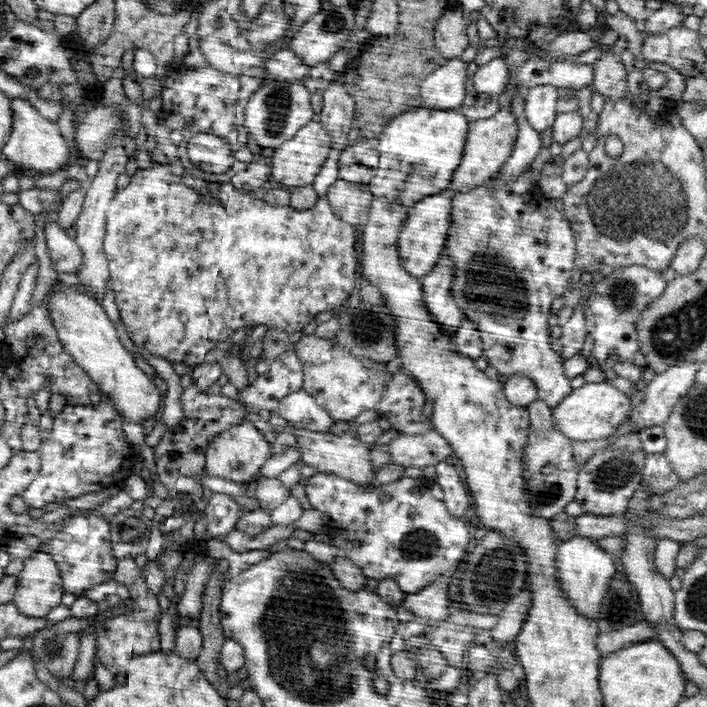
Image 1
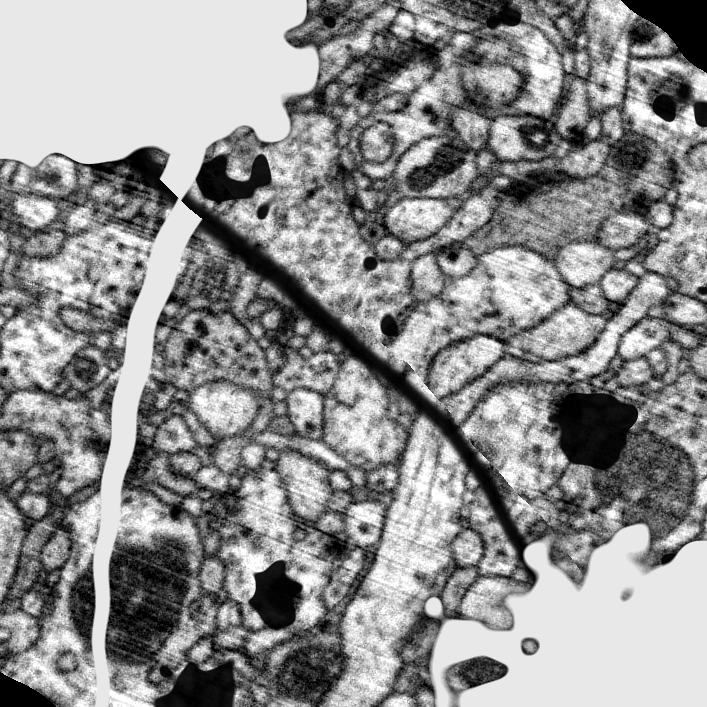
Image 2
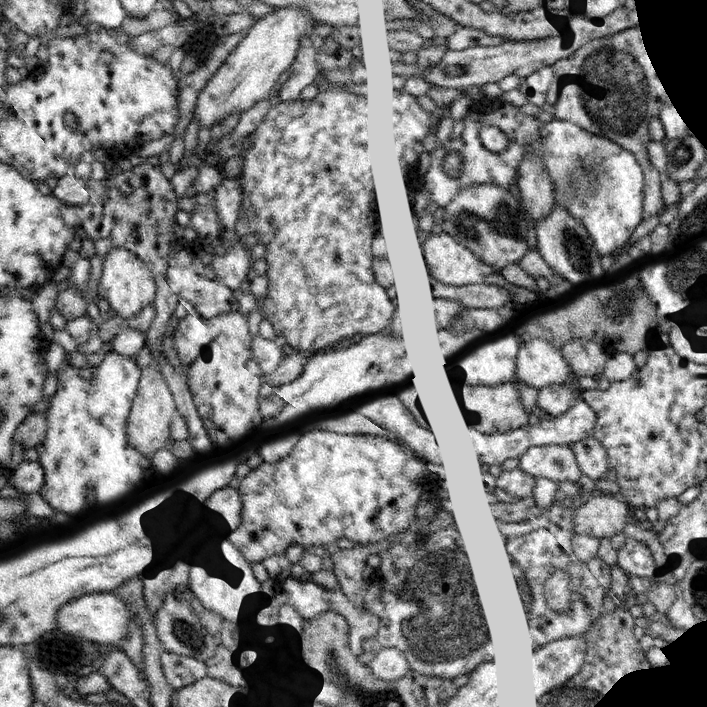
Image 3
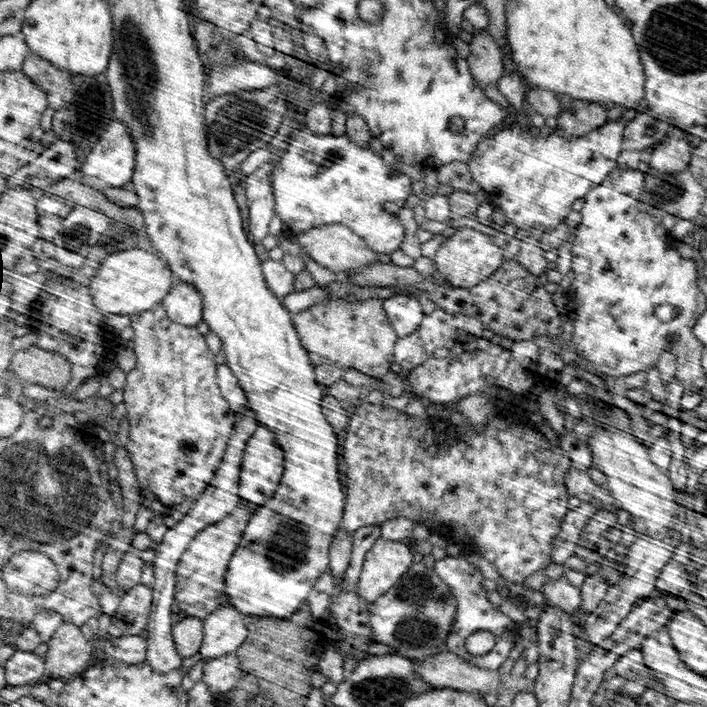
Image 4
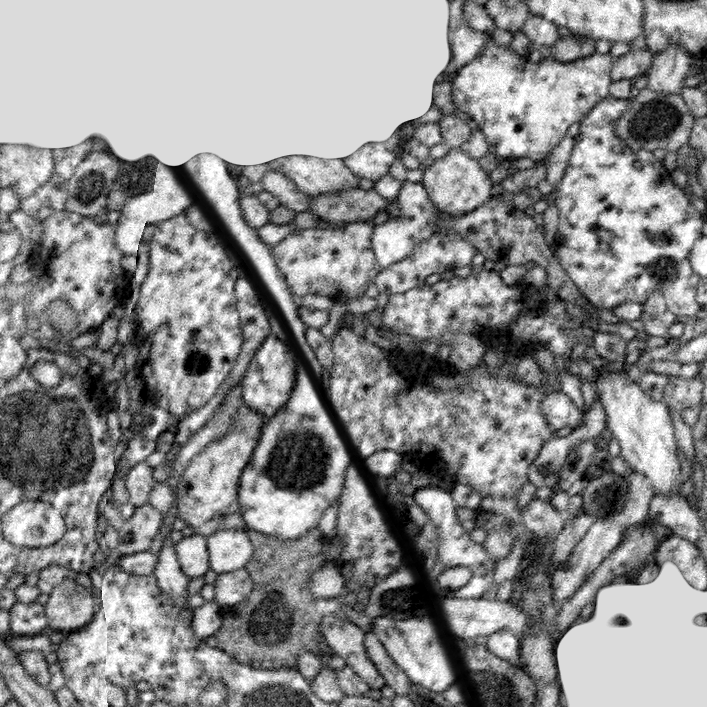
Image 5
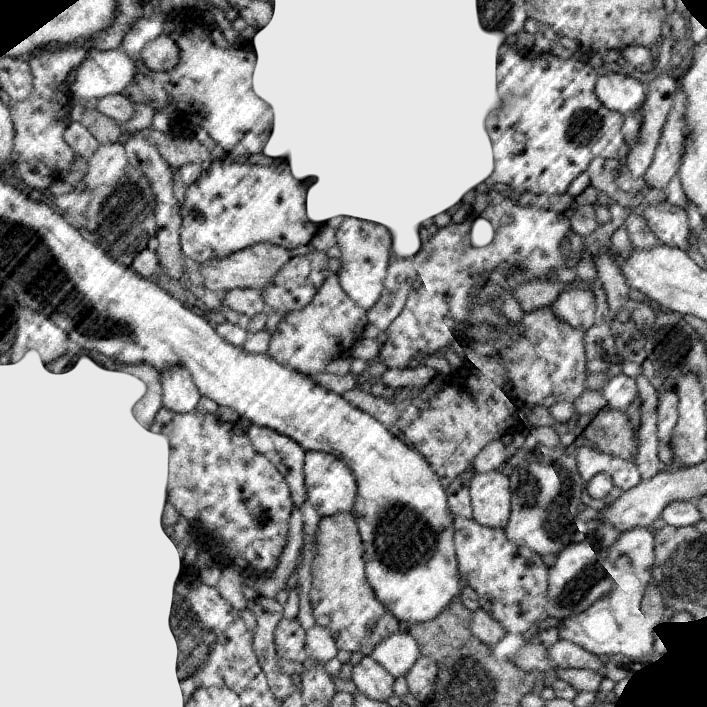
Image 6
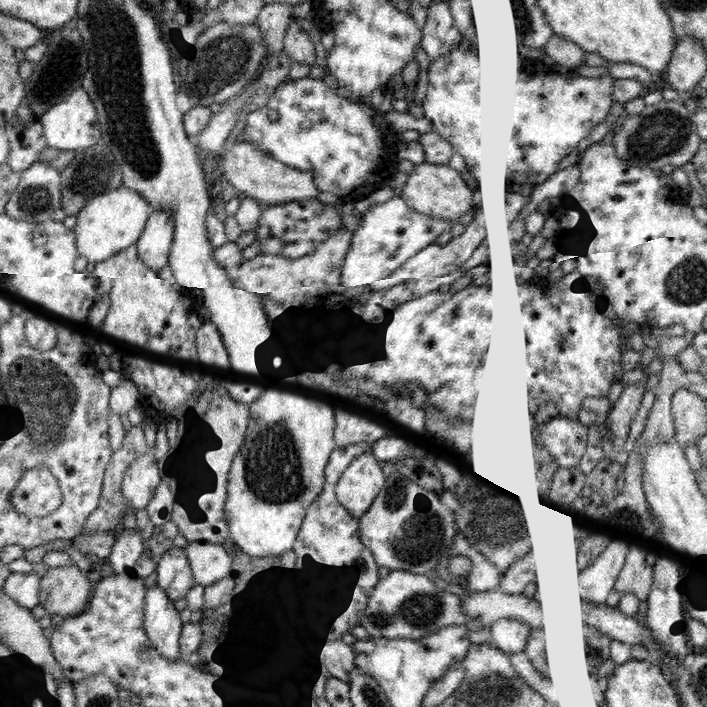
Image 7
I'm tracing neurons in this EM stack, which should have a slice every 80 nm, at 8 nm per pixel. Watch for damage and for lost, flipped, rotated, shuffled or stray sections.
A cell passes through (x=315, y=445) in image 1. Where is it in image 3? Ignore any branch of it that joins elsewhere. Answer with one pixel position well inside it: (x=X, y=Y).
(x=148, y=426)

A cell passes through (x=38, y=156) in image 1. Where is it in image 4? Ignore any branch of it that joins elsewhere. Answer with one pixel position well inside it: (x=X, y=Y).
(x=660, y=656)

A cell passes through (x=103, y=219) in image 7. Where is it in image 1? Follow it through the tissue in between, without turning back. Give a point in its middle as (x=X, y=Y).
(x=590, y=411)

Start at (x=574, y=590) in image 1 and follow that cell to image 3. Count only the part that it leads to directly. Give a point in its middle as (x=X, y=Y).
(x=98, y=616)

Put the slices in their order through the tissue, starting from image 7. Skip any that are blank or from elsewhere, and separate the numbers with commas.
7, 6, 5, 4, 3, 2, 1

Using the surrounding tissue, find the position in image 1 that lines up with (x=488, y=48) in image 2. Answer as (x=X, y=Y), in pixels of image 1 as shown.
(x=221, y=23)

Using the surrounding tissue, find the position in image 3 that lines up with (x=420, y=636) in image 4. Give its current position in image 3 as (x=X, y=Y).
(x=507, y=205)

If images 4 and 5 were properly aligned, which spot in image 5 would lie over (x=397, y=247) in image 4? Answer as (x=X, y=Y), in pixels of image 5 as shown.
(x=384, y=176)

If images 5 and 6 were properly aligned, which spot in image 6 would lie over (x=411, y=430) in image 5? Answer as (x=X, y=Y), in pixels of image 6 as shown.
(x=489, y=418)

